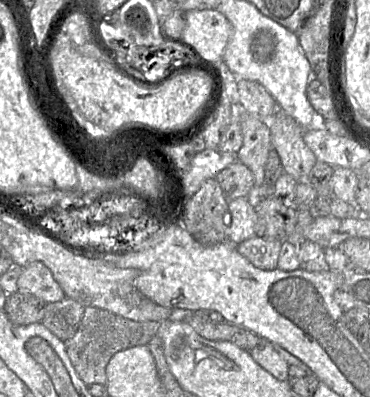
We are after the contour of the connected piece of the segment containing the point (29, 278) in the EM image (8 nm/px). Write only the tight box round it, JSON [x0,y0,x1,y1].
[17,261,65,303]

